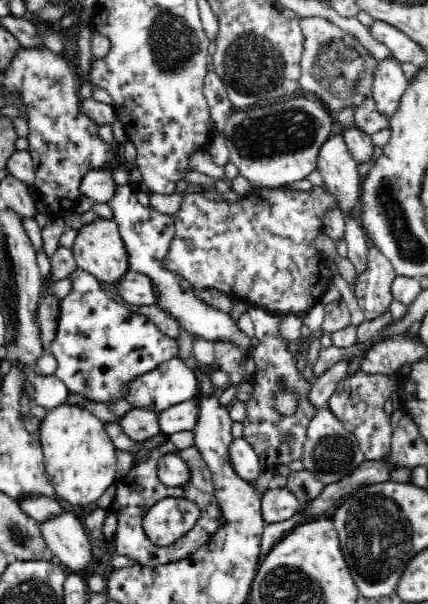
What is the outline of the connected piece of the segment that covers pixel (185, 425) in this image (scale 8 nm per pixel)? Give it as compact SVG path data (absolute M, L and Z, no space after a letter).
M196 400L183 401L156 414L158 414L160 431L164 434L192 431L198 421L198 404Z

